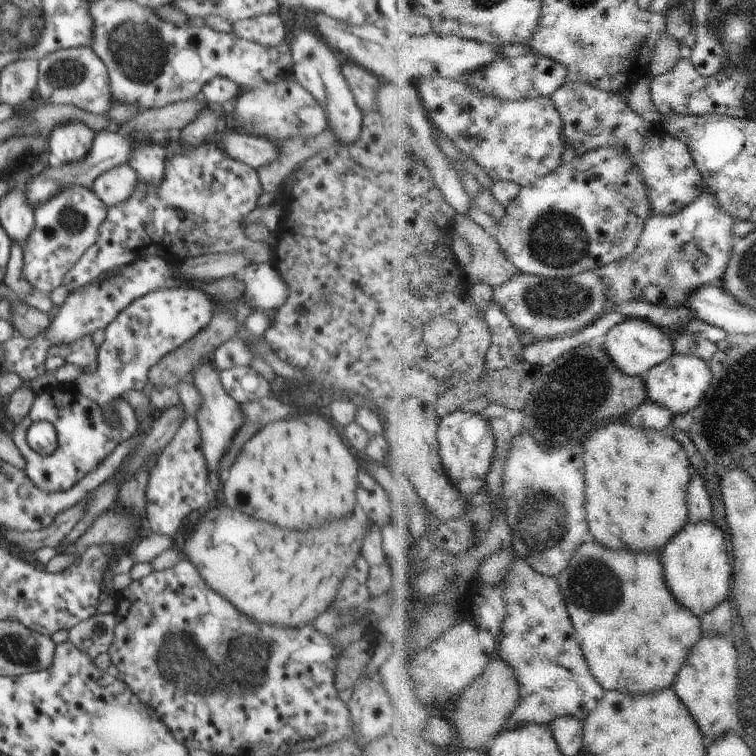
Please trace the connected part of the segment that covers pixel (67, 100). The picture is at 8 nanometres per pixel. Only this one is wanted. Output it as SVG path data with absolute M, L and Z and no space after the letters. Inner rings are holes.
M91 46L60 49L41 59L37 88L42 103L72 105L95 115L107 115L114 104L106 65Z

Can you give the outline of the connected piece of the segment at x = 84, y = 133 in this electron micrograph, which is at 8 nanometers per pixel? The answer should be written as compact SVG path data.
M70 121L54 127L48 136L53 162L72 163L82 159L91 149L95 133L82 121Z

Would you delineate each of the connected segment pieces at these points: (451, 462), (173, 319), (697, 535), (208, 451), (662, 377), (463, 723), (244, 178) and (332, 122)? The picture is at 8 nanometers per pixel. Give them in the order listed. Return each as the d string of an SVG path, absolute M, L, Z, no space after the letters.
M457 410L440 423L441 455L453 481L468 496L473 496L480 490L486 489L488 476L496 460L496 446L498 446L492 422L481 413Z
M158 289L137 298L105 328L98 369L94 374L82 373L75 382L77 389L103 410L108 425L116 427L115 403L129 390L145 390L149 368L194 338L211 321L215 310L212 298L198 289Z
M712 522L688 524L686 530L677 536L662 552L666 562L666 578L669 587L684 606L690 606L702 618L722 606L732 590L732 560L728 556L726 534Z
M210 360L197 367L190 374L195 387L203 396L203 408L196 418L201 432L201 447L205 454L207 467L209 470L214 471L220 468L220 462L222 462L224 454L232 446L234 436L236 436L236 433L245 422L245 416L241 406L224 390L220 382L219 374L220 372L214 368Z
M676 353L670 360L652 370L645 379L649 387L650 399L663 407L671 408L676 415L685 415L702 404L704 396L712 388L714 374L710 362L705 358Z
M500 657L495 658L487 666L485 673L481 674L460 697L458 710L451 722L453 728L458 728L460 746L470 750L484 748L504 730L521 702L521 684L518 682L515 670Z
M170 130L170 138L172 138L169 146L166 146L166 160L165 160L165 176L162 184L156 186L147 183L139 178L135 191L133 192L130 199L124 201L118 205L107 207L107 216L105 221L101 224L98 230L97 241L82 255L80 260L73 266L72 269L66 274L63 284L65 284L69 292L74 292L80 287L92 283L93 281L98 281L100 274L108 272L112 269L122 269L126 265L133 263L137 259L146 259L150 257L161 256L163 259L167 259L174 264L178 264L180 260L187 258L198 258L200 255L207 255L210 253L244 253L251 263L260 264L265 263L272 258L272 252L267 244L261 244L261 242L252 242L246 237L244 233L242 222L245 218L257 207L258 199L263 193L263 188L261 182L259 181L259 176L257 174L257 169L242 163L226 155L220 147L218 147L214 142L207 142L206 138L203 137L198 145L190 146L183 145L180 140L180 132Z
M298 32L290 41L293 60L292 76L305 86L325 110L330 130L342 145L352 145L364 134L363 112L354 100L347 80L341 73L341 57L320 37L311 32Z

